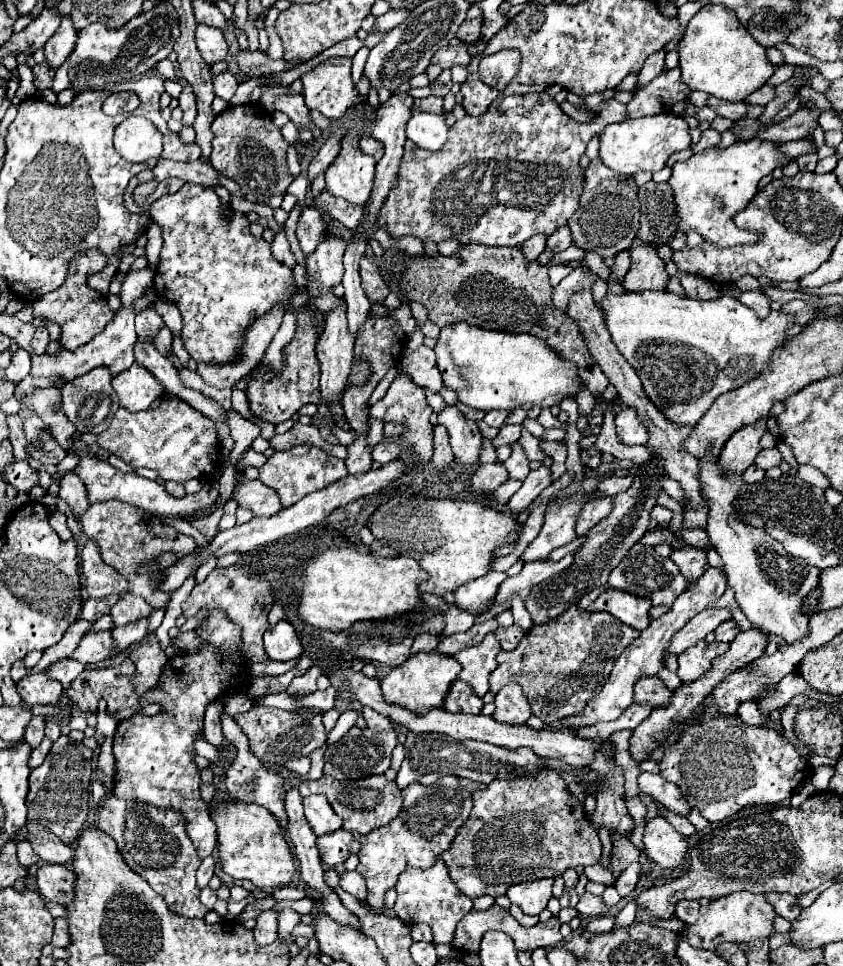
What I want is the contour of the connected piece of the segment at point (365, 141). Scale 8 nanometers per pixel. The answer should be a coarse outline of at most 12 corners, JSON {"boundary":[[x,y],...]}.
{"boundary":[[362,136],[358,144],[364,154],[380,160],[384,146],[380,142]]}

